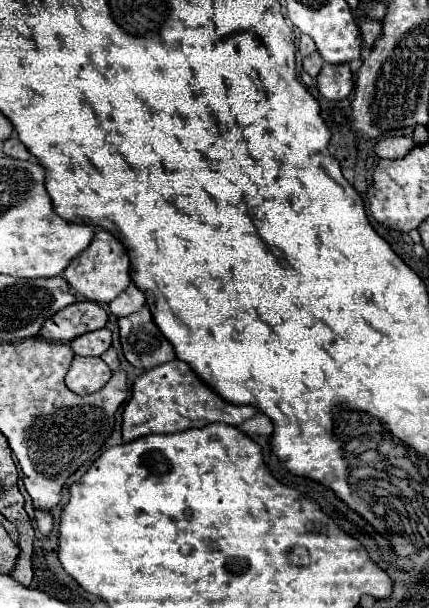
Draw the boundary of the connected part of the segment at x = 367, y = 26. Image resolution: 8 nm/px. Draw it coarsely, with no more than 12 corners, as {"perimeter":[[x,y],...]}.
{"perimeter":[[357,19],[365,45],[369,47],[381,35],[377,19]]}

